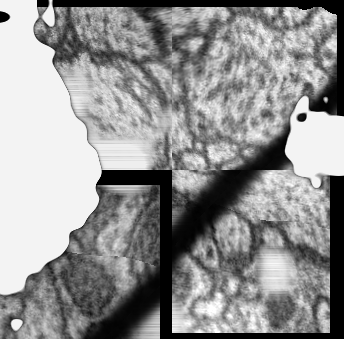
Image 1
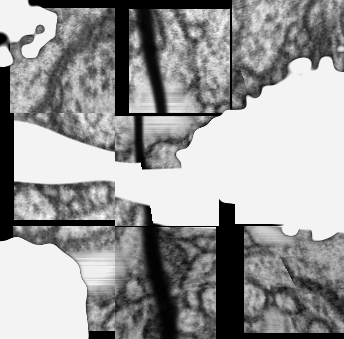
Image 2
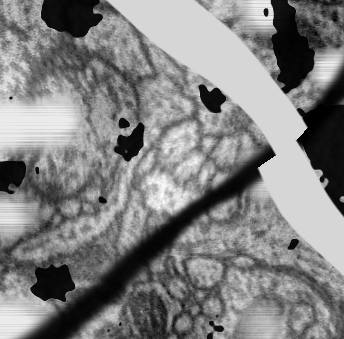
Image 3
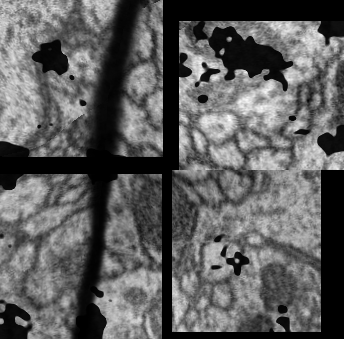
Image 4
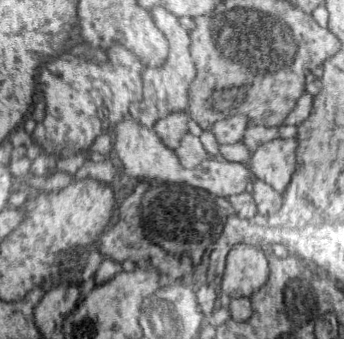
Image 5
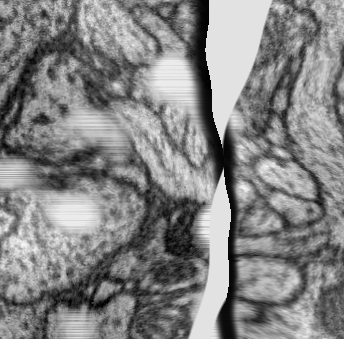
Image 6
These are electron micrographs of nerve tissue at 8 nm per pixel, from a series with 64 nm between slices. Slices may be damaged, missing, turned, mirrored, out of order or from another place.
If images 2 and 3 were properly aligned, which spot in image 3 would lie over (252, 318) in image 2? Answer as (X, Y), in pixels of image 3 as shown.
(210, 286)

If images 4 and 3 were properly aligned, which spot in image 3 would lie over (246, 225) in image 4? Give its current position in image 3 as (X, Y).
(229, 247)

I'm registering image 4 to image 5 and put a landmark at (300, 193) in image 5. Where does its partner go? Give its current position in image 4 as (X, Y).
(269, 178)

